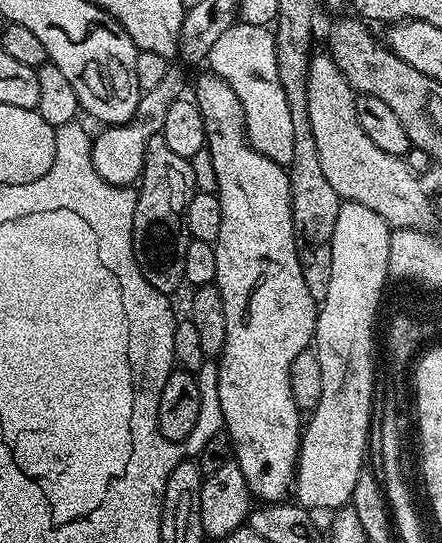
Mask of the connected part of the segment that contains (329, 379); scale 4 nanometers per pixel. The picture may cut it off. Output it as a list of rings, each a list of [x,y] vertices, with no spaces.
[[[344,201],[340,207],[338,223],[334,223],[334,239],[332,240],[332,274],[330,275],[330,287],[324,300],[319,302],[316,314],[316,336],[314,338],[314,348],[322,363],[322,399],[318,399],[318,407],[311,410],[309,419],[302,429],[300,439],[300,460],[296,463],[296,480],[294,482],[294,497],[299,508],[304,509],[329,509],[335,511],[347,506],[352,500],[354,483],[358,483],[360,470],[365,468],[364,448],[368,445],[368,424],[372,421],[372,345],[374,349],[374,326],[378,321],[376,312],[380,309],[380,296],[384,293],[384,280],[389,280],[388,256],[390,255],[390,235],[392,229],[384,222],[382,215],[378,211],[370,211],[370,207],[362,207],[362,203]]]

